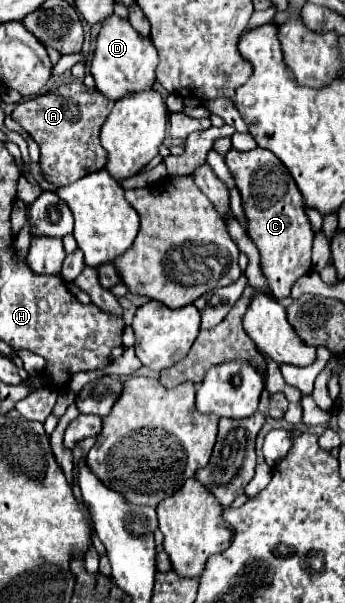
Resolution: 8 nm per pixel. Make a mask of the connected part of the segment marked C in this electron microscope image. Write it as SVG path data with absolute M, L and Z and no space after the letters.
M254 148L250 152L238 152L238 150L230 150L226 154L226 164L236 180L236 186L240 190L242 196L242 204L244 204L244 212L248 218L248 236L252 238L252 242L258 246L260 250L260 264L262 264L262 272L268 278L270 290L276 298L284 298L290 296L290 288L292 284L308 274L312 270L312 242L314 242L314 230L312 224L304 212L304 198L292 178L292 174L288 172L288 168L270 152L270 150L262 150L262 148Z

